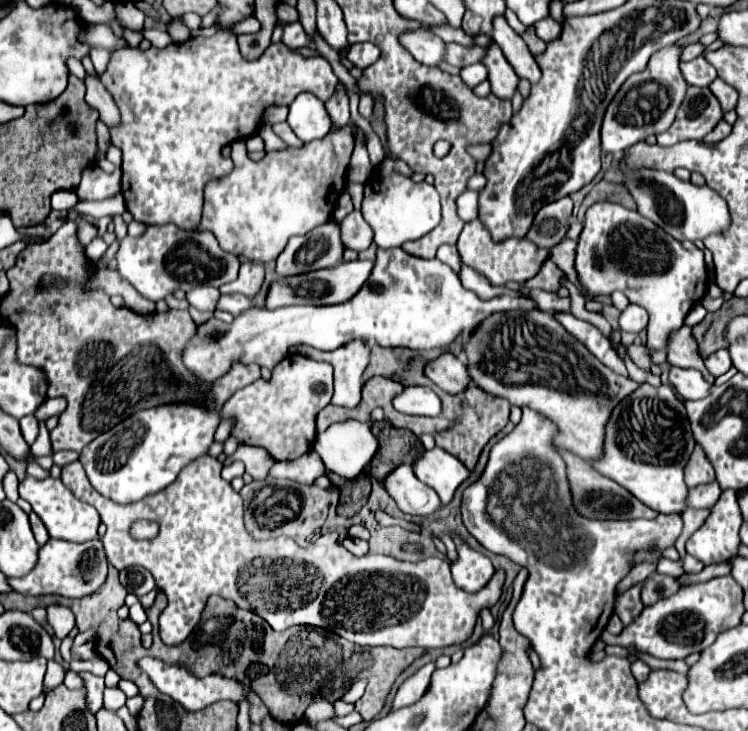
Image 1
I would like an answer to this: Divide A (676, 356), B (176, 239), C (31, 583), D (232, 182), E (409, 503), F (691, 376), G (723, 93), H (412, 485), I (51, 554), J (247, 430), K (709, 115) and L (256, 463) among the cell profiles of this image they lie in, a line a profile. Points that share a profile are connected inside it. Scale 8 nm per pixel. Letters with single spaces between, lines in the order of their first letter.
A
B
C I
D
E H
F
G
J
K
L

